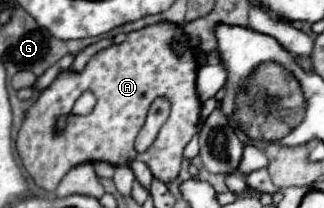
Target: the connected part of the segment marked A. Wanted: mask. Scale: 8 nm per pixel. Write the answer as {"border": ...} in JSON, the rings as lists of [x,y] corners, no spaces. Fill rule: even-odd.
{"border":[[[159,22],[129,32],[121,44],[113,44],[91,56],[83,72],[73,74],[65,70],[49,88],[41,92],[39,100],[31,106],[17,138],[17,152],[21,162],[39,188],[53,192],[61,178],[77,164],[99,160],[127,164],[133,156],[145,162],[153,176],[161,182],[169,182],[179,176],[183,148],[197,134],[199,124],[203,122],[201,100],[195,90],[197,62],[191,52],[177,56],[171,50],[173,40],[177,40],[181,34],[183,30],[169,22]],[[85,90],[95,94],[95,110],[89,116],[75,116],[71,114],[71,108]],[[157,96],[169,98],[171,116],[159,130],[155,146],[141,154],[133,148],[135,132],[143,128],[147,108]],[[61,114],[71,114],[71,120],[65,132],[55,134],[53,126]]]}

